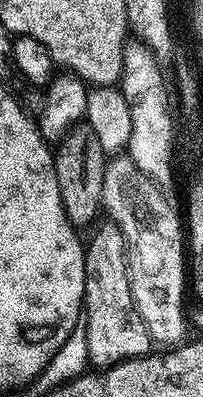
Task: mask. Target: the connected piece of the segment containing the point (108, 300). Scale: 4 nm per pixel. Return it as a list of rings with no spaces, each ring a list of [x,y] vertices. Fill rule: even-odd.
[[[112,221],[103,223],[92,232],[94,235],[89,241],[87,239],[85,247],[83,326],[87,333],[89,362],[97,369],[113,367],[126,359],[146,356],[151,351],[149,330],[139,317],[137,306],[131,297],[125,238],[116,223]]]

